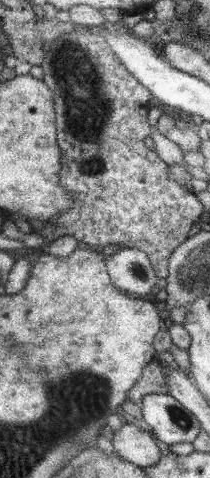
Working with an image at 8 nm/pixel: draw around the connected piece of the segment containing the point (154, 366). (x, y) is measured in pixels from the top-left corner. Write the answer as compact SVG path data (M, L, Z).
M154 360L144 370L142 379L130 390L128 400L141 408L144 398L148 394L169 393L169 385L166 376L168 370L165 365Z

